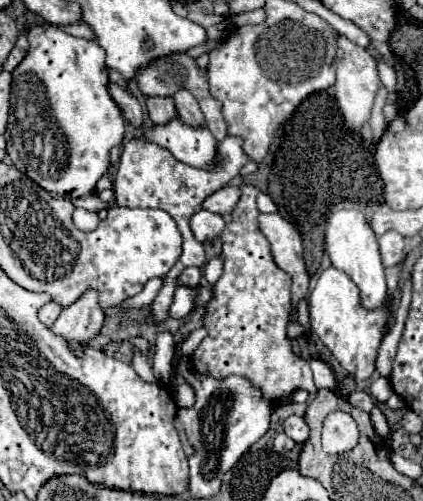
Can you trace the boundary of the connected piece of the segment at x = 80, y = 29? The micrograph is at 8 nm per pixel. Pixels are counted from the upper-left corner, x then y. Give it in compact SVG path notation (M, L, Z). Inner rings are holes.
M77 23L77 25L67 25L67 27L63 27L65 31L69 31L69 33L73 33L75 37L85 37L85 39L97 39L95 37L95 33L93 33L93 29L87 25L87 23Z

